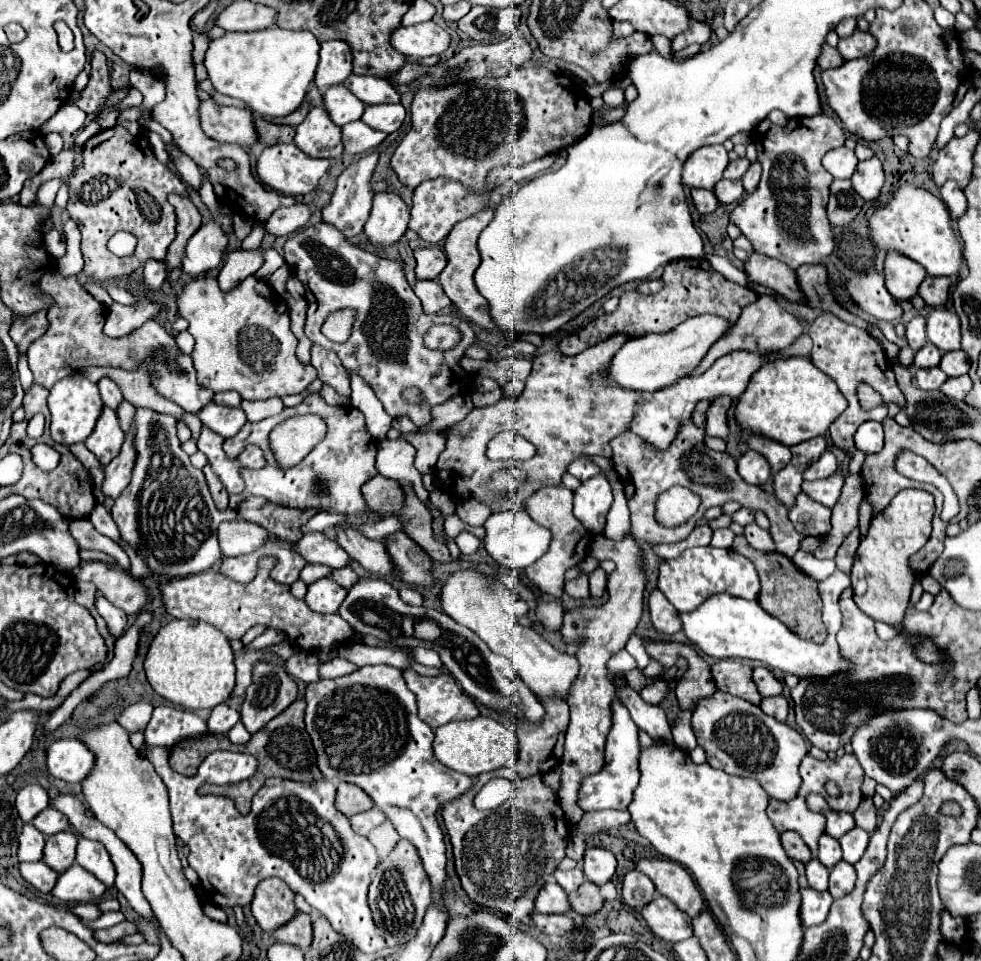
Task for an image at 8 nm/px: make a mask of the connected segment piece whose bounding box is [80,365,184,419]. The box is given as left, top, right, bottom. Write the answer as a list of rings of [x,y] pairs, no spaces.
[[[142,365],[132,371],[92,367],[92,369],[82,369],[80,373],[92,383],[98,383],[102,377],[110,377],[124,393],[124,399],[130,401],[132,405],[146,407],[146,409],[152,409],[158,413],[168,413],[168,415],[174,415],[176,419],[180,419],[184,413],[184,409],[180,409],[176,403],[172,403],[166,397],[162,397],[160,393],[156,393],[156,389],[152,387],[152,379],[148,377],[148,371]]]

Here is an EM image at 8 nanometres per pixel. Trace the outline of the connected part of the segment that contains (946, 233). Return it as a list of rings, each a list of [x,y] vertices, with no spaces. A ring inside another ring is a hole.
[[[916,183],[900,185],[892,199],[874,211],[868,219],[868,233],[882,251],[904,253],[904,257],[920,263],[928,275],[956,277],[962,267],[962,247],[950,225],[950,213],[942,199]]]

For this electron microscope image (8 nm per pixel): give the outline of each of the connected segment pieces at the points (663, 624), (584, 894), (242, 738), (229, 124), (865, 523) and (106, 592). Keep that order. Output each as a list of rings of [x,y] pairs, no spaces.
[[[652,591],[648,603],[650,603],[650,615],[652,615],[652,623],[654,623],[656,631],[660,631],[664,635],[672,635],[672,633],[678,633],[682,629],[678,611],[664,597],[662,591]]]
[[[586,881],[578,891],[570,893],[568,895],[570,899],[570,905],[576,913],[580,915],[590,915],[590,913],[596,913],[602,909],[604,905],[604,899],[600,895],[600,887],[598,885],[592,885],[590,881]]]
[[[238,723],[236,727],[232,727],[232,729],[228,731],[228,735],[226,735],[226,737],[228,737],[232,743],[236,743],[236,745],[238,745],[238,743],[246,743],[246,741],[250,739],[250,733],[246,731],[246,727],[244,727],[242,723]]]
[[[212,99],[200,103],[200,121],[208,137],[224,143],[238,143],[244,149],[250,149],[258,143],[252,111],[222,107]]]
[[[862,499],[859,507],[859,529],[861,533],[860,540],[866,536],[871,518],[872,507],[866,499]]]
[[[88,561],[80,563],[72,571],[76,581],[90,581],[96,585],[96,589],[116,607],[130,613],[140,613],[146,605],[146,587],[124,573],[122,569],[110,567],[102,561]]]

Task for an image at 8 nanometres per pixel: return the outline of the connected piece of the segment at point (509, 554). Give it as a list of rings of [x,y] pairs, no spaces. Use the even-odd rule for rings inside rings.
[[[500,511],[500,513],[492,513],[486,523],[484,523],[484,529],[486,529],[486,551],[488,555],[504,565],[504,567],[510,567],[510,569],[516,569],[516,571],[524,571],[528,565],[536,563],[546,551],[548,551],[548,545],[552,541],[552,531],[538,525],[528,513],[516,513],[516,511]]]

